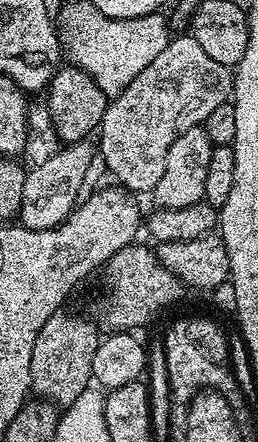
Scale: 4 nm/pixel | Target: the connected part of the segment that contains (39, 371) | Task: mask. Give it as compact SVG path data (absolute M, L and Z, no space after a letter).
M59 311L50 316L48 323L40 327L36 344L32 347L32 367L30 368L30 388L35 398L53 401L59 407L71 405L80 391L91 388L94 372L92 358L100 340L100 329L93 320L78 313Z

